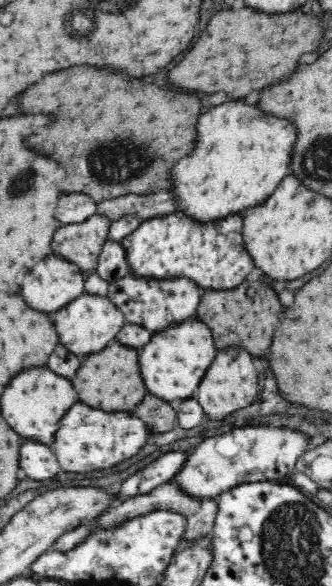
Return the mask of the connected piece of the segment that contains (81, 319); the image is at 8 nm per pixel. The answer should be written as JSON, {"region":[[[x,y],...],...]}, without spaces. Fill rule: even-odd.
{"region":[[[86,292],[82,293],[80,297],[76,297],[64,308],[53,312],[51,317],[58,332],[59,343],[65,345],[79,357],[104,349],[112,339],[115,339],[116,333],[126,322],[122,311],[107,295],[92,295]]]}

